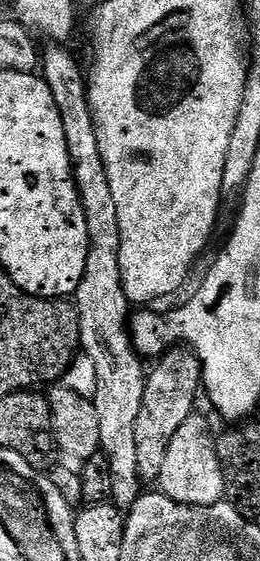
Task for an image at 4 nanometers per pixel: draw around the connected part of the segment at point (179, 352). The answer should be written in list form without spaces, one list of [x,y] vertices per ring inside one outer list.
[[[178,344],[167,350],[170,351],[157,359],[154,371],[151,369],[146,375],[144,404],[140,404],[140,417],[136,420],[136,464],[138,476],[146,484],[157,483],[160,468],[164,468],[164,459],[168,457],[168,444],[172,444],[176,428],[195,413],[194,401],[198,394],[200,398],[204,386],[202,361],[193,349]]]

